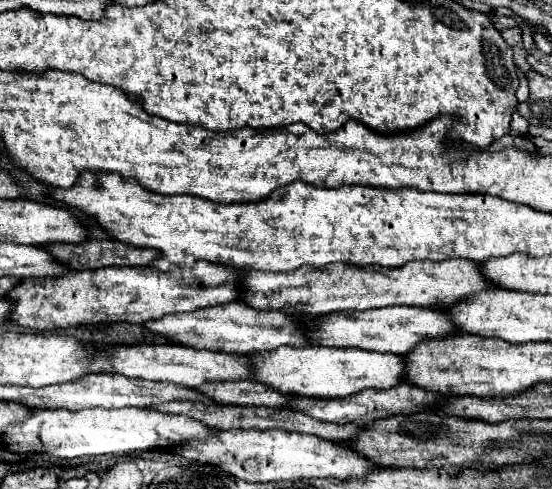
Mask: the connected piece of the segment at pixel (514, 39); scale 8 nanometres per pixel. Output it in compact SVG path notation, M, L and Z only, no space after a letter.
M514 26L514 28L508 28L508 30L500 30L502 38L510 44L510 46L516 46L522 42L522 30L520 26Z

